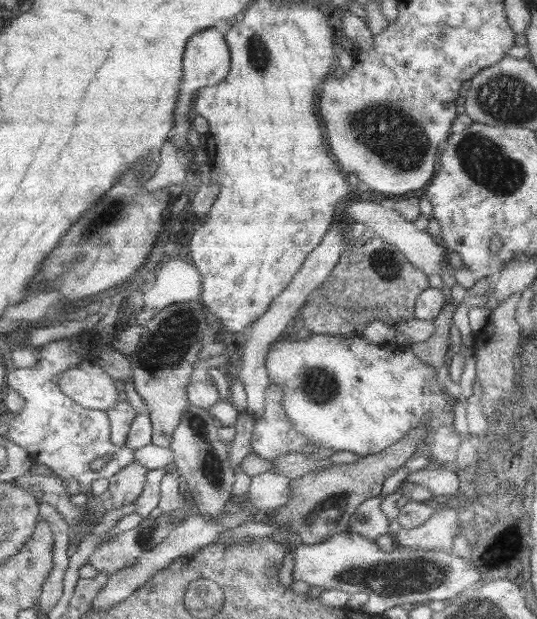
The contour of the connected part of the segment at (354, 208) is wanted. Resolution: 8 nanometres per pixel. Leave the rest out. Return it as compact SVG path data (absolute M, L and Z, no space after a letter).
M352 198L350 204L344 208L344 214L348 214L356 223L364 224L368 230L372 231L373 235L397 246L402 251L402 254L424 274L440 276L442 266L448 266L447 248L442 247L440 240L435 239L427 231L418 230L418 227L413 222L408 222L408 220L402 218L399 212L394 209L384 208L380 203L370 202L370 200L356 201L355 198Z

